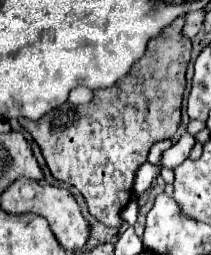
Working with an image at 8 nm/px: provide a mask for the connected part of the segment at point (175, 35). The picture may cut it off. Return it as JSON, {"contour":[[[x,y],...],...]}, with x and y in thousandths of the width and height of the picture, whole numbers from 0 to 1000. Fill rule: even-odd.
{"contour":[[[872,63],[796,94],[739,149],[701,165],[682,220],[626,251],[626,275],[588,306],[569,306],[531,345],[455,353],[445,384],[417,408],[341,416],[313,400],[284,424],[256,424],[227,447],[209,447],[190,471],[85,471],[95,494],[190,573],[256,706],[351,729],[398,769],[417,831],[521,894],[578,886],[588,863],[569,855],[569,831],[626,776],[645,667],[692,635],[720,565],[815,541],[853,494],[853,408],[882,337],[882,259],[900,243],[910,204],[910,165],[863,141],[863,102]]]}

